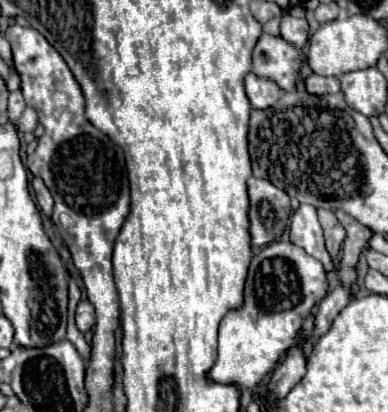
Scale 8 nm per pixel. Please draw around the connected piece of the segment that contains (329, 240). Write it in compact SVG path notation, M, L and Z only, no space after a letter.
M318 209L318 219L320 219L320 225L324 229L326 251L330 253L332 259L336 259L340 255L340 245L342 245L342 241L346 237L344 235L344 227L336 219L334 211L330 211L330 209Z

